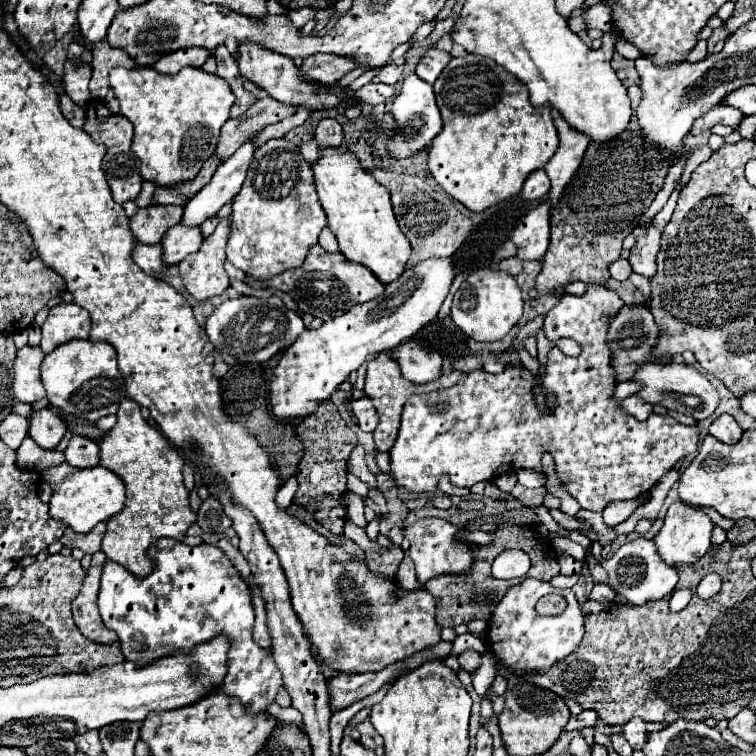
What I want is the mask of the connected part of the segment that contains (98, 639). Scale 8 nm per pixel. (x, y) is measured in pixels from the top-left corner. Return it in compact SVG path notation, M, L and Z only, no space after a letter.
M102 551L92 555L92 565L86 571L86 579L84 579L80 595L72 603L72 613L74 613L76 627L80 629L80 633L86 639L90 639L94 643L100 643L100 645L112 645L112 643L118 641L118 637L116 637L114 631L110 631L102 623L102 617L98 613L98 603L96 603L104 563L106 563L106 555Z

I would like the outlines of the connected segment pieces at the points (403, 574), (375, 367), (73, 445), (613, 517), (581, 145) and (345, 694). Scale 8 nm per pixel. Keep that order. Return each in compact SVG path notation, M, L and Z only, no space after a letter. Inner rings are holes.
M404 557L404 561L398 567L398 585L402 585L402 589L412 589L412 591L416 591L418 587L422 589L422 585L416 579L414 563L410 557Z
M380 353L376 355L370 363L368 363L368 373L366 373L366 385L364 385L364 393L372 399L378 415L380 415L380 423L374 431L374 441L376 441L376 447L378 451L390 451L396 437L398 437L398 429L400 429L400 415L402 415L402 407L406 403L406 399L414 393L430 393L430 391L438 391L438 389L444 389L444 387L452 387L454 381L460 377L462 373L456 373L452 371L450 375L442 375L440 379L436 381L430 381L430 383L422 383L422 385L414 385L410 381L406 381L400 373L400 367L396 365L396 361L392 361L390 357L386 357L386 353Z
M74 435L70 439L68 449L64 453L66 453L66 461L76 469L90 469L100 463L98 445L86 437L80 437L80 435Z
M632 499L632 501L614 501L614 503L610 503L602 511L602 517L604 517L608 527L616 527L616 525L624 523L640 505L642 505L642 501L638 501L638 499Z
M554 109L552 111L558 135L560 135L560 147L556 151L556 155L546 163L544 171L552 181L552 189L550 189L550 203L556 205L556 201L560 199L560 193L564 191L564 187L568 185L568 181L572 179L572 175L576 173L576 167L580 167L582 155L590 143L590 139L572 129L566 119Z
M420 651L410 655L408 659L388 665L382 671L376 673L360 673L360 675L338 675L334 679L328 681L330 687L330 705L334 709L344 709L350 707L352 703L376 693L380 687L384 687L386 683L396 681L402 673L408 673L412 669L418 669L420 665L424 665L426 661L444 661L446 657L438 657L432 651Z

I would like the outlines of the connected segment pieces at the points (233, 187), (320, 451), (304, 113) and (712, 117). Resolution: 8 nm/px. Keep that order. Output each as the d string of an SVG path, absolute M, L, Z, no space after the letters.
M254 141L244 143L232 157L228 157L214 173L208 185L204 185L188 203L184 205L182 225L200 227L206 219L214 217L228 201L232 201L246 177L248 165L254 157Z
M324 401L324 405L320 405L320 409L312 417L306 417L302 423L298 423L296 433L300 435L300 441L304 445L304 457L298 465L298 491L294 495L294 503L302 505L314 521L340 537L346 523L346 511L342 509L342 501L346 497L344 493L348 493L346 463L350 451L356 447L356 435L344 423L332 401Z
M300 107L296 115L284 119L284 121L278 121L276 125L270 125L268 129L264 129L264 131L256 137L256 139L258 139L258 141L256 141L256 147L262 147L262 145L264 145L266 141L270 141L270 139L280 139L280 137L284 137L290 129L302 125L302 123L310 117L310 113L312 113L312 109L308 109L308 107Z
M716 105L714 109L710 109L704 117L700 117L694 125L690 135L700 135L706 129L712 129L716 123L720 125L730 125L736 129L736 125L740 125L740 121L744 119L744 115L738 109L732 109L728 105Z

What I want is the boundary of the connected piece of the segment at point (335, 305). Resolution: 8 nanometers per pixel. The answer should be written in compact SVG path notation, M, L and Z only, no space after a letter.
M314 245L308 251L304 265L298 269L288 269L272 279L264 279L264 281L254 279L254 277L246 277L244 281L254 289L274 287L278 291L288 293L300 311L310 313L312 317L318 317L322 321L348 311L352 305L372 301L374 297L384 293L384 285L372 275L372 271L368 267L348 261L342 253L328 253L320 245Z

